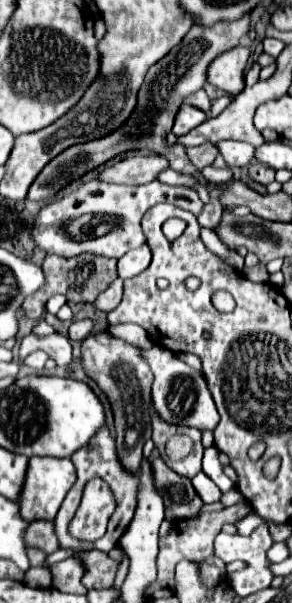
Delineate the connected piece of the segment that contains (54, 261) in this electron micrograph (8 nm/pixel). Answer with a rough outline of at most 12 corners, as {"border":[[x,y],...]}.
{"border":[[46,256],[46,284],[22,304],[40,320],[46,300],[94,302],[116,280],[116,260]]}

